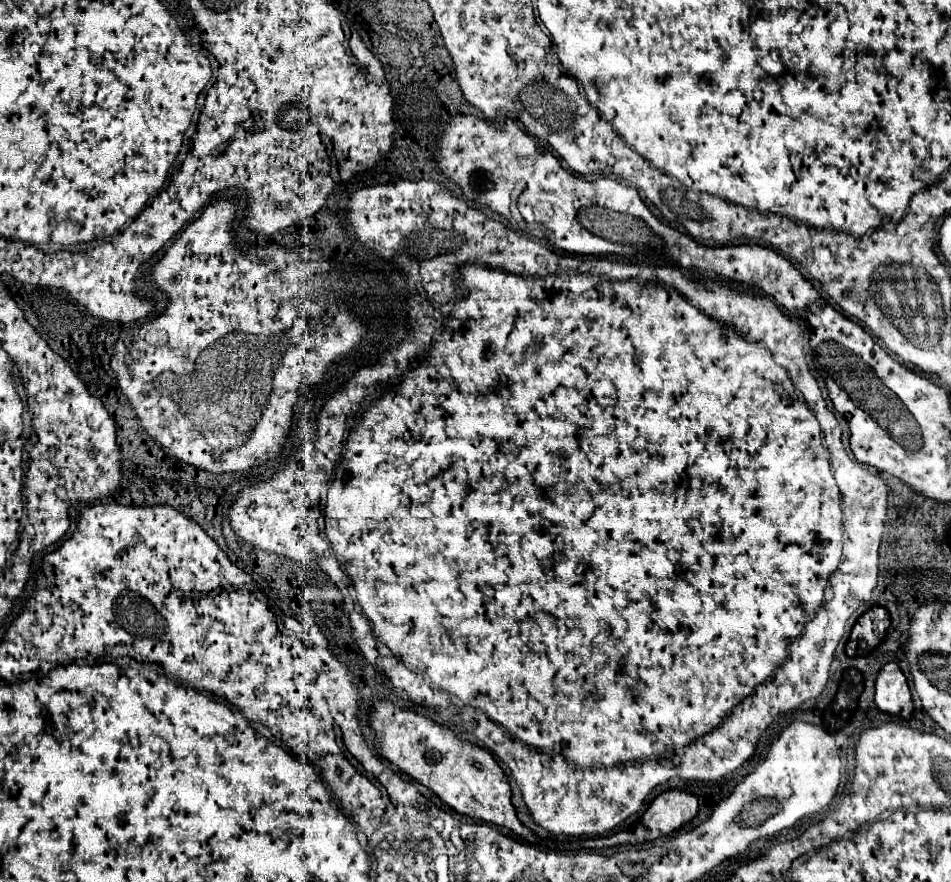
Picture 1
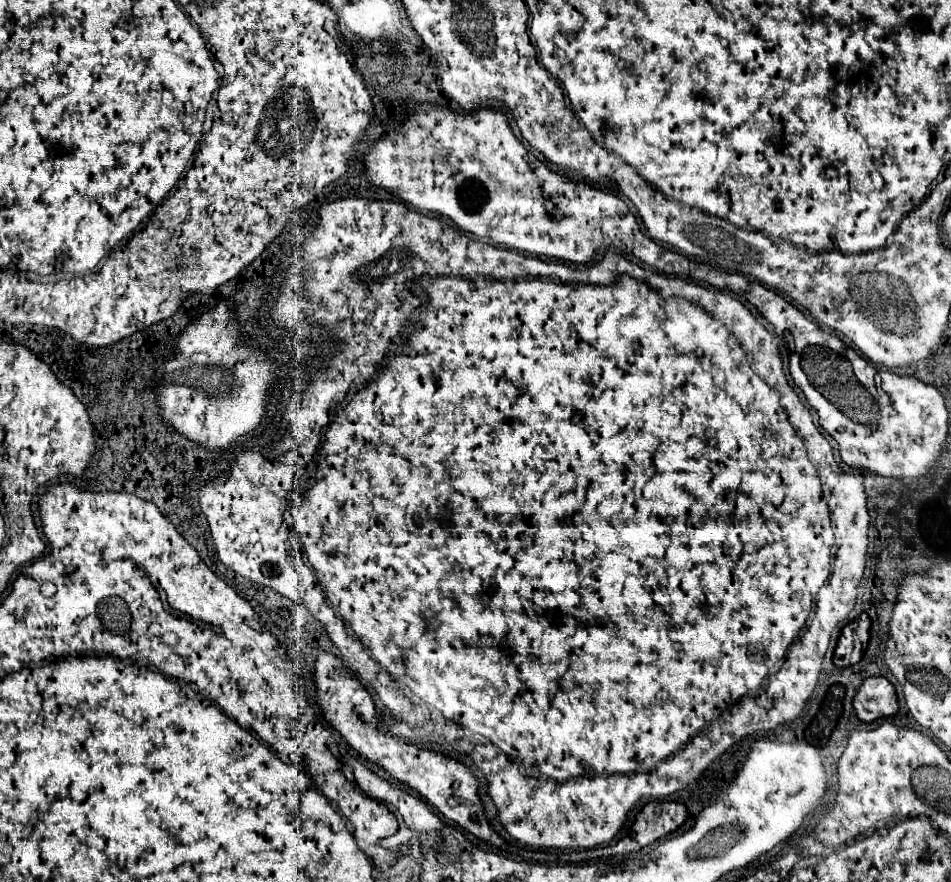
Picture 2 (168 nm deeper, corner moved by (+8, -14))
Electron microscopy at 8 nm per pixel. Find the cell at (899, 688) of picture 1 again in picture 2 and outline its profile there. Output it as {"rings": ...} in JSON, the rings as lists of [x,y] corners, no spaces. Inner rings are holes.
{"rings":[[[870,677],[862,683],[854,697],[854,709],[860,721],[872,723],[880,717],[898,713],[898,697],[894,685],[886,677]]]}

